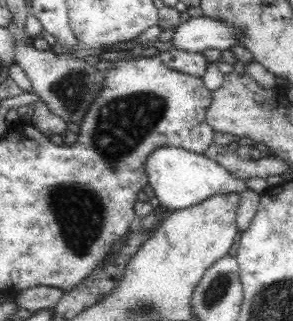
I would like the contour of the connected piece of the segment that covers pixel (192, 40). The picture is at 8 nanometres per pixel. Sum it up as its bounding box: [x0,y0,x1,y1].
[171,18,239,54]

